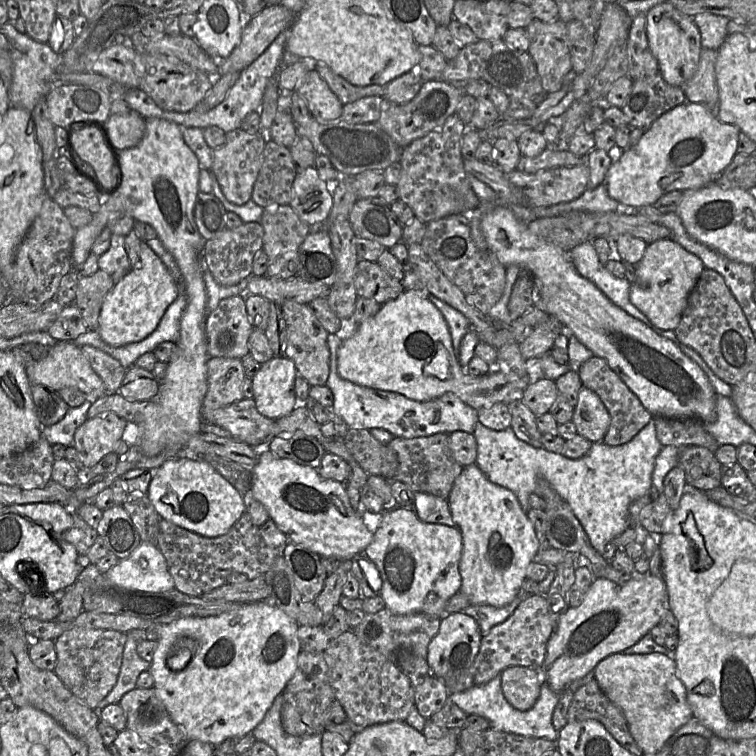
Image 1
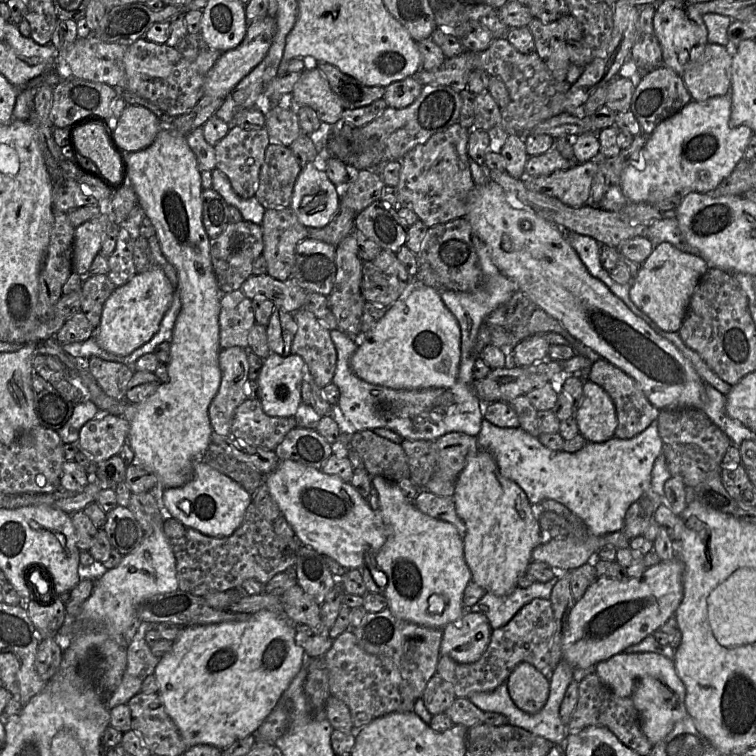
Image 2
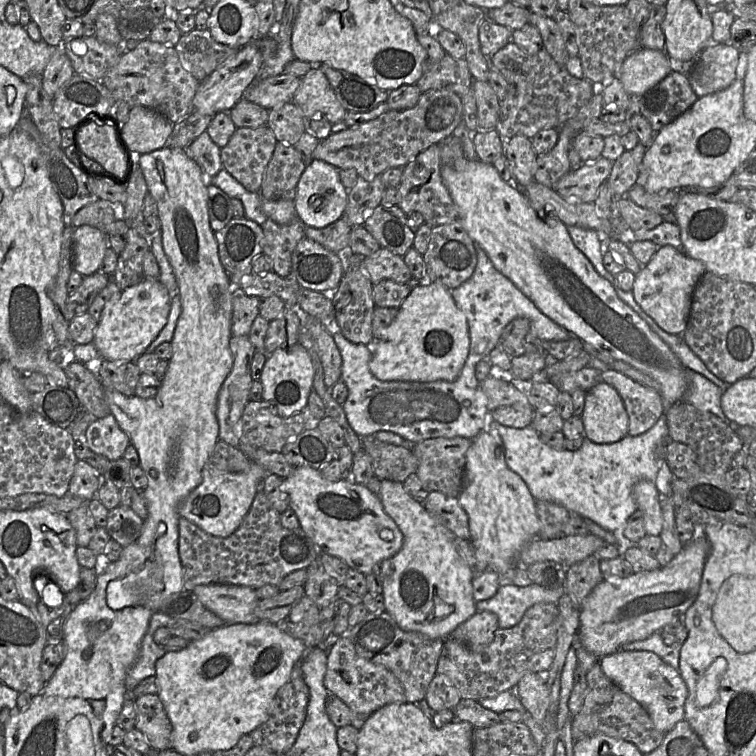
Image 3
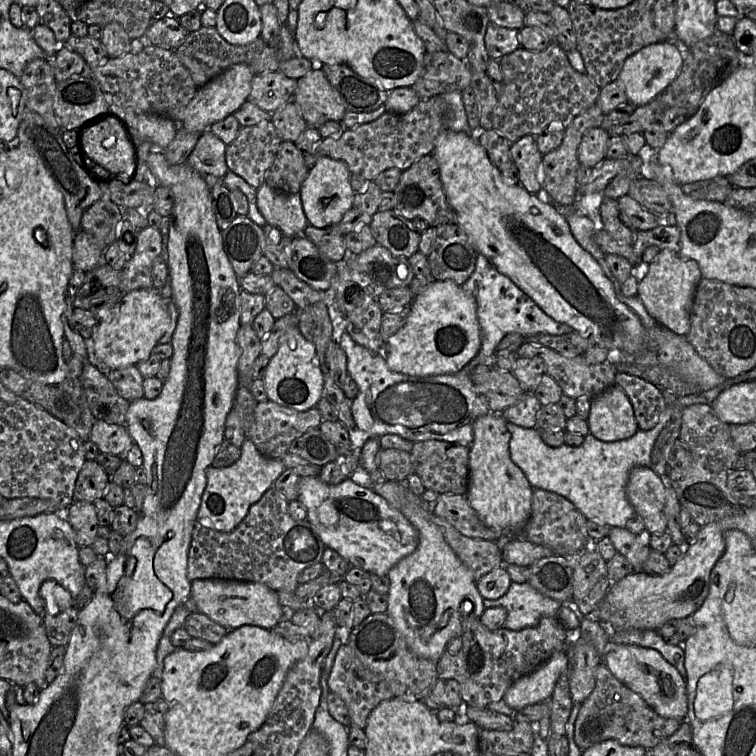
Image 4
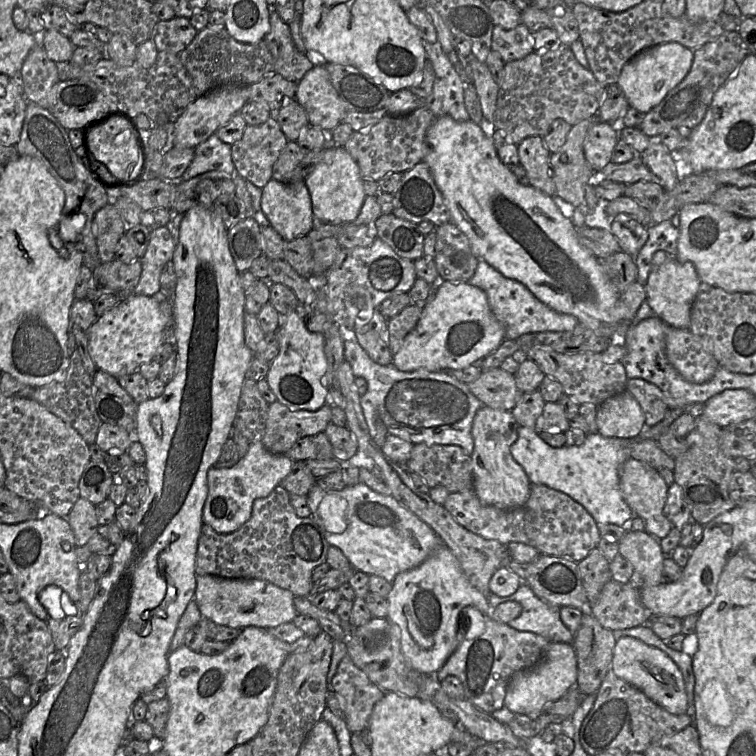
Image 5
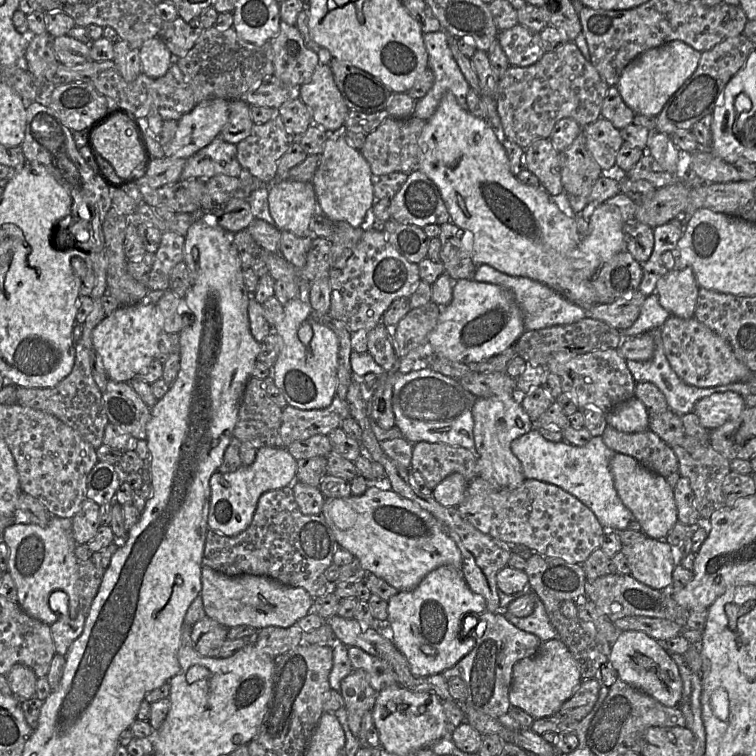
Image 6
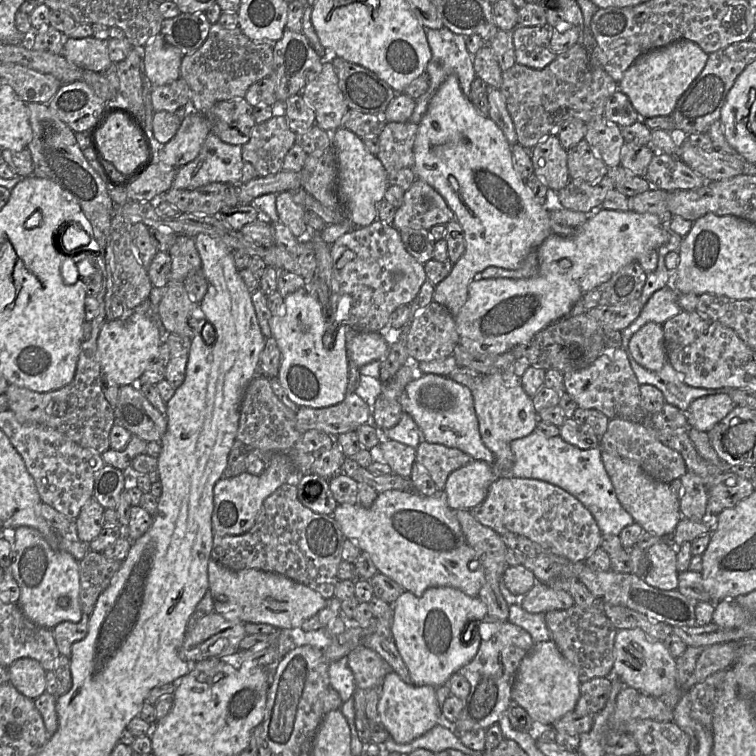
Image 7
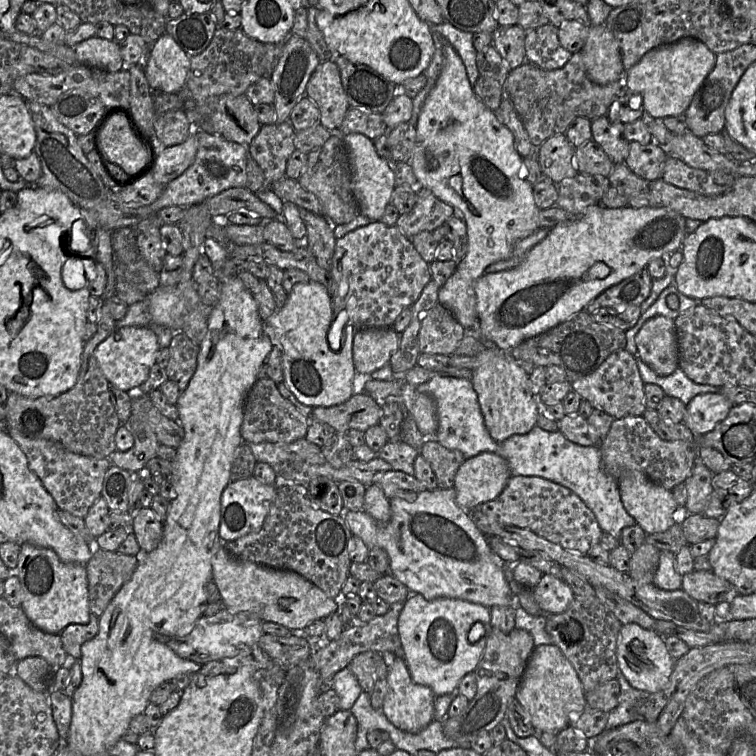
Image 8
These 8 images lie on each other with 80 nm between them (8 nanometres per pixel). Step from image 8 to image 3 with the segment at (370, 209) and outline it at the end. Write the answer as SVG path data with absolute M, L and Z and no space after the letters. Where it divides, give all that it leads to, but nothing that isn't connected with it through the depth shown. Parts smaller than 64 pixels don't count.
M311 160L306 165L296 188L294 205L297 219L304 225L324 228L344 215L348 190L339 178L339 169L321 160Z

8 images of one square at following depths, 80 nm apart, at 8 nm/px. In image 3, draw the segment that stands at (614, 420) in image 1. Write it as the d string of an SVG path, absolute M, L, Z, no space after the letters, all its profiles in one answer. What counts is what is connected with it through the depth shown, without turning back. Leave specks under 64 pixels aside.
M612 369L601 371L602 382L611 385L620 395L626 412L628 414L628 435L637 436L655 425L659 418L664 414L665 405L660 393L651 387L642 385L629 376Z

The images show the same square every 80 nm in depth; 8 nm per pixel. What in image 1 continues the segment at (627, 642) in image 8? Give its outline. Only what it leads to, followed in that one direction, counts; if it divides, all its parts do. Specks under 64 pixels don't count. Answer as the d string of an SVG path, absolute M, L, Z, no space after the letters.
M612 654L596 665L594 679L608 699L623 712L629 731L644 755L657 753L693 717L676 663L663 654Z

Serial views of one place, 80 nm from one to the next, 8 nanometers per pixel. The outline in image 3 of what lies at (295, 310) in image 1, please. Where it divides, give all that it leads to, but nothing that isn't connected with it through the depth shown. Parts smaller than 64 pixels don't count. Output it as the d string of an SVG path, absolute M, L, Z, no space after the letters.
M324 329L316 338L317 353L320 358L324 381L327 387L332 387L341 379L342 356L333 339L333 336Z

